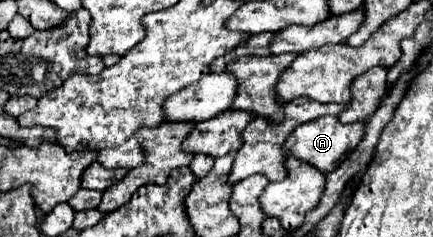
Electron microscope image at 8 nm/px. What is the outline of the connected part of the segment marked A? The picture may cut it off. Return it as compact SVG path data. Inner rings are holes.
M322 116L318 120L304 122L302 126L298 126L290 134L290 138L286 138L286 146L282 146L282 150L286 150L288 156L314 166L322 174L328 174L340 166L340 162L354 150L354 146L358 146L362 136L364 136L364 122L340 124L336 116Z

